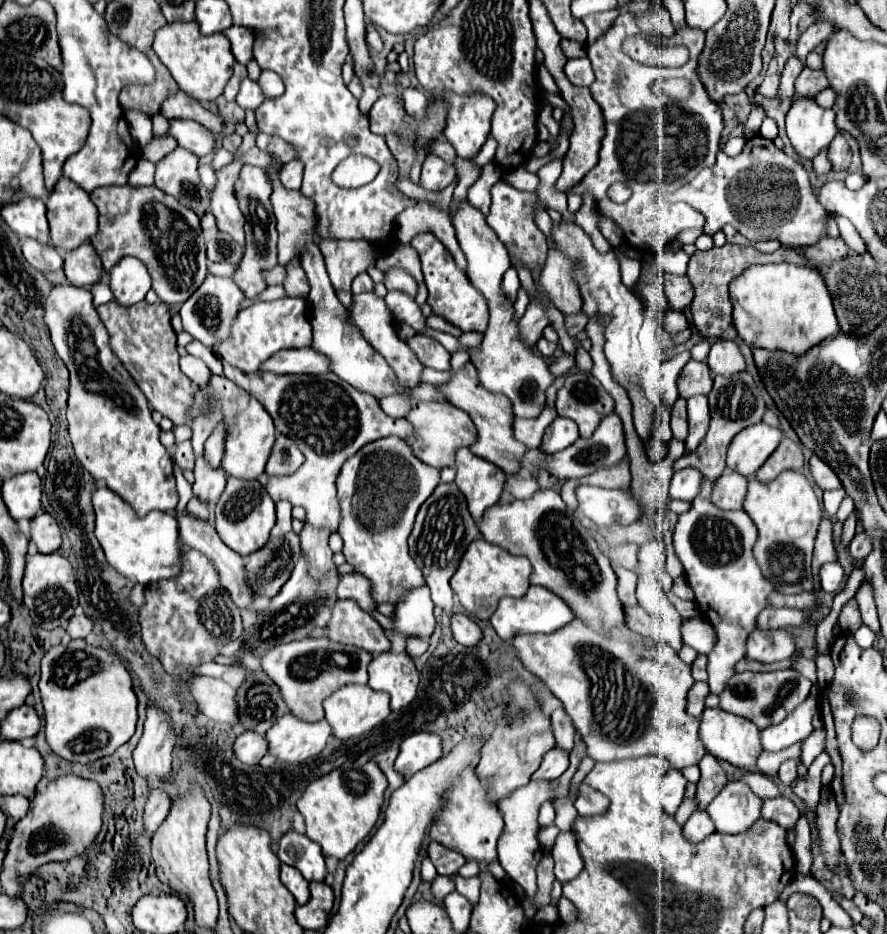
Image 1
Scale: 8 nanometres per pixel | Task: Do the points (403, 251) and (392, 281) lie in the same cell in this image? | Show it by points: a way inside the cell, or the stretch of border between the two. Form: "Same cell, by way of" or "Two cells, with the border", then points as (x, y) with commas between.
Two cells, with the border (385, 273), (392, 268), (405, 270), (410, 273), (410, 276), (419, 285)

